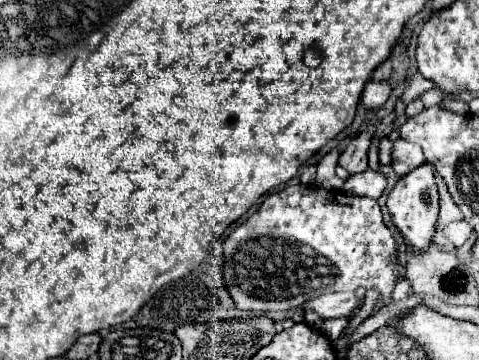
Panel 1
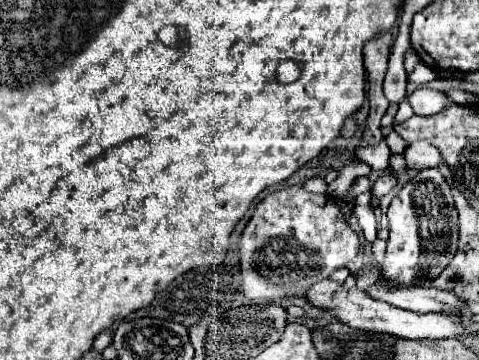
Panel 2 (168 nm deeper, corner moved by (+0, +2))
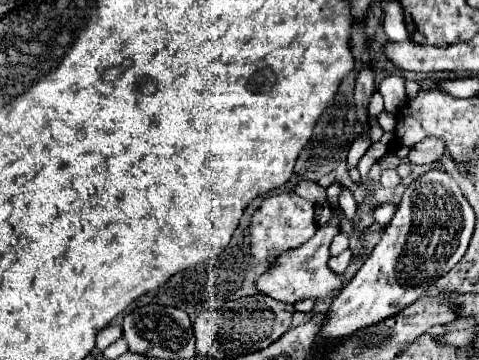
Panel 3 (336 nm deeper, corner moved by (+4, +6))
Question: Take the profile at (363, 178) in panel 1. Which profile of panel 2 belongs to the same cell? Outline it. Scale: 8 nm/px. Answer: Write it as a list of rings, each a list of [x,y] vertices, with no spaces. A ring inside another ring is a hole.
[[[384,174],[384,176],[380,176],[380,178],[374,182],[374,186],[372,186],[372,196],[374,196],[374,198],[380,198],[380,196],[388,194],[394,186],[396,186],[396,176]]]

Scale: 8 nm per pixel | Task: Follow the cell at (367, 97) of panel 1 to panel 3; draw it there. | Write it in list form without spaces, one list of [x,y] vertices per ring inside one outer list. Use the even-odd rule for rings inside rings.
[[[390,74],[380,82],[378,92],[384,98],[384,108],[396,114],[406,104],[406,78],[400,74]]]

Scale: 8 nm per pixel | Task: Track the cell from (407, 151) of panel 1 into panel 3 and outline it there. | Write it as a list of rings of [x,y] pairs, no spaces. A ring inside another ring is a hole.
[[[424,138],[416,146],[410,148],[408,160],[412,164],[432,164],[438,162],[446,152],[446,146],[440,138]]]

